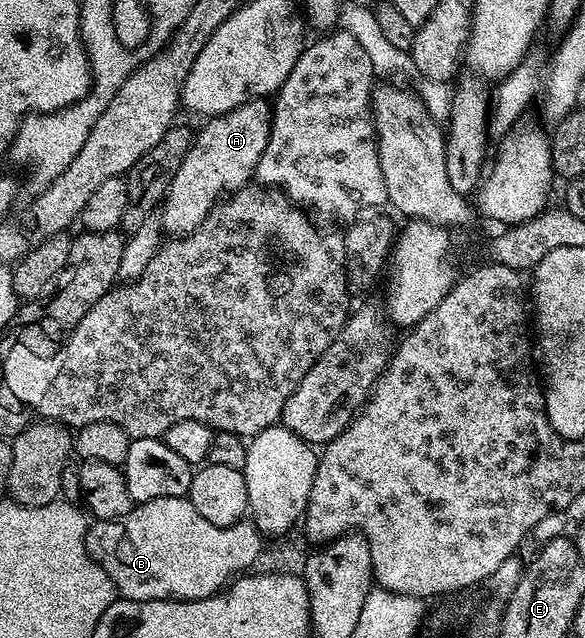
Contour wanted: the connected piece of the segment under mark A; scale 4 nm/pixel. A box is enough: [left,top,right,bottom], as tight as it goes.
[159,98,272,237]

